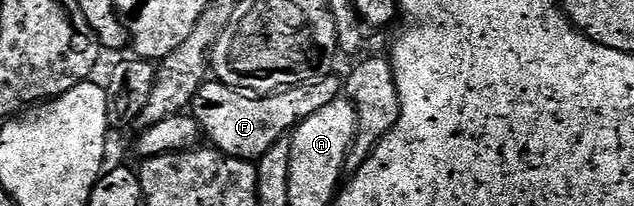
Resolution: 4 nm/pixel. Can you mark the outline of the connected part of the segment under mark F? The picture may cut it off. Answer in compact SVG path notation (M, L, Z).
M336 73L328 74L326 78L320 78L314 82L303 82L300 86L290 86L286 89L276 91L264 96L250 96L248 93L231 88L227 84L216 80L206 80L193 97L191 113L198 124L200 133L210 138L212 145L220 150L222 154L229 154L233 158L244 158L256 160L262 158L280 138L286 137L297 126L307 120L307 116L315 116L319 108L327 108L335 99L342 97L343 82Z

